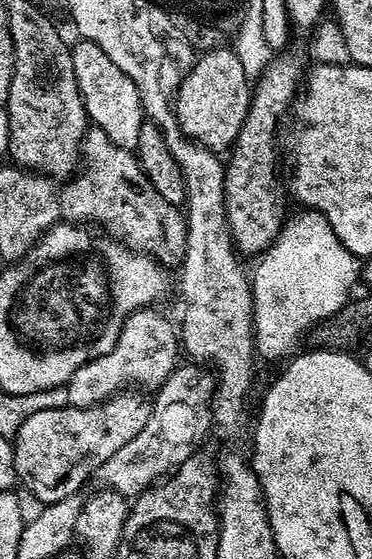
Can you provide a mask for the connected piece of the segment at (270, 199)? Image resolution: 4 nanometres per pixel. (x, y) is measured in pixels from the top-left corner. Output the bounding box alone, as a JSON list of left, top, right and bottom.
[225,51,304,257]

